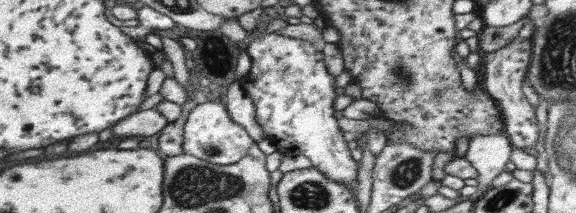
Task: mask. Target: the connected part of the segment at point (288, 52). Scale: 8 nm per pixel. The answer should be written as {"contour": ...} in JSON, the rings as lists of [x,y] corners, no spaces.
{"contour":[[[280,32],[262,34],[249,43],[246,51],[251,57],[252,67],[249,74],[240,81],[247,96],[251,97],[255,105],[255,122],[265,131],[266,138],[275,142],[287,156],[307,156],[313,168],[322,172],[327,178],[340,182],[348,188],[357,186],[358,164],[351,157],[343,131],[337,124],[333,114],[333,100],[335,93],[335,77],[327,73],[323,63],[323,53],[315,49],[311,42],[283,36]]]}

